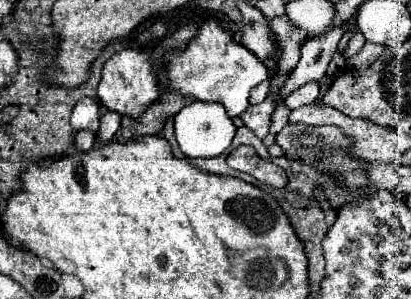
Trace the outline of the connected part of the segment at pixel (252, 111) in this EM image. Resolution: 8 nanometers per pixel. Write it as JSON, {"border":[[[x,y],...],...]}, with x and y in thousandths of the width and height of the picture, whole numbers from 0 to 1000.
{"border":[[[655,321],[635,348],[606,355],[582,395],[591,401],[591,415],[601,428],[611,428],[620,441],[625,462],[645,462],[655,448],[655,395],[659,395],[659,375],[669,368],[674,348],[679,341],[669,341],[669,321]]]}

